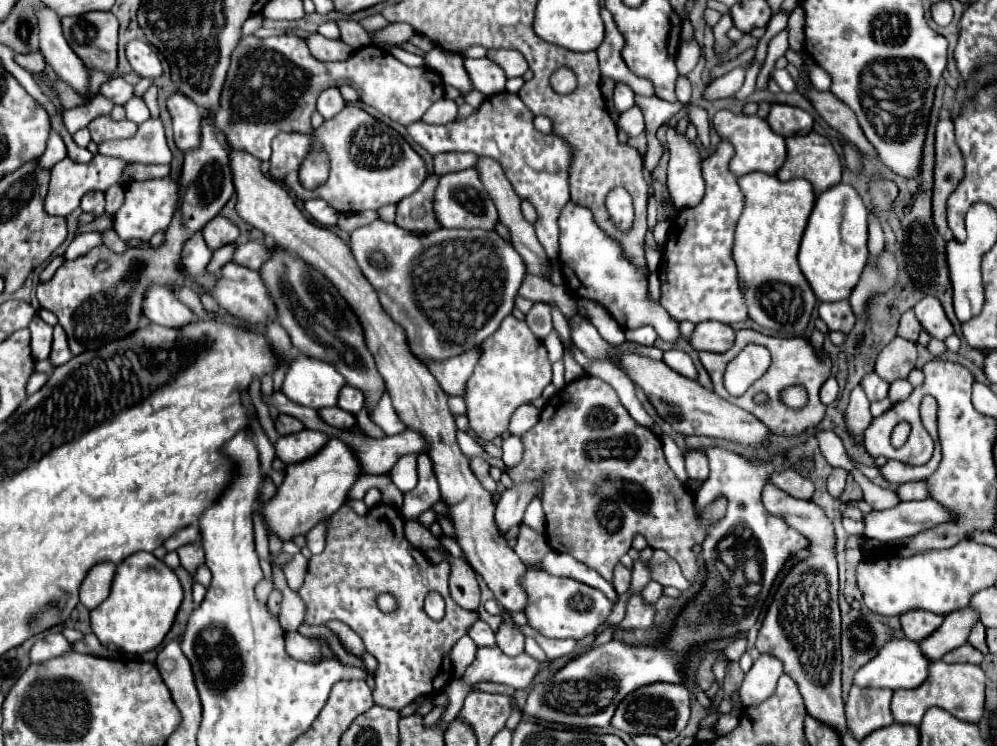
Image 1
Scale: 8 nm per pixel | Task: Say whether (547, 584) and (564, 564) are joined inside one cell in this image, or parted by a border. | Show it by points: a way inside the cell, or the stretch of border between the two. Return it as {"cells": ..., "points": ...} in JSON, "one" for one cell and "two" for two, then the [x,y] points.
{"cells":"two","points":[[543,570],[552,575],[576,579],[580,583],[585,583],[590,587],[594,587],[594,589],[599,589],[614,604]]}

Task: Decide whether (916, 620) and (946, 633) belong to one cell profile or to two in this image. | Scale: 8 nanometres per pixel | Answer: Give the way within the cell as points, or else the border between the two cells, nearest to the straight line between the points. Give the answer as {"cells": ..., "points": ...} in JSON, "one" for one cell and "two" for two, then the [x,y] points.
{"cells":"two","points":[[918,642],[923,641],[926,637],[930,637],[942,625],[943,616]]}

